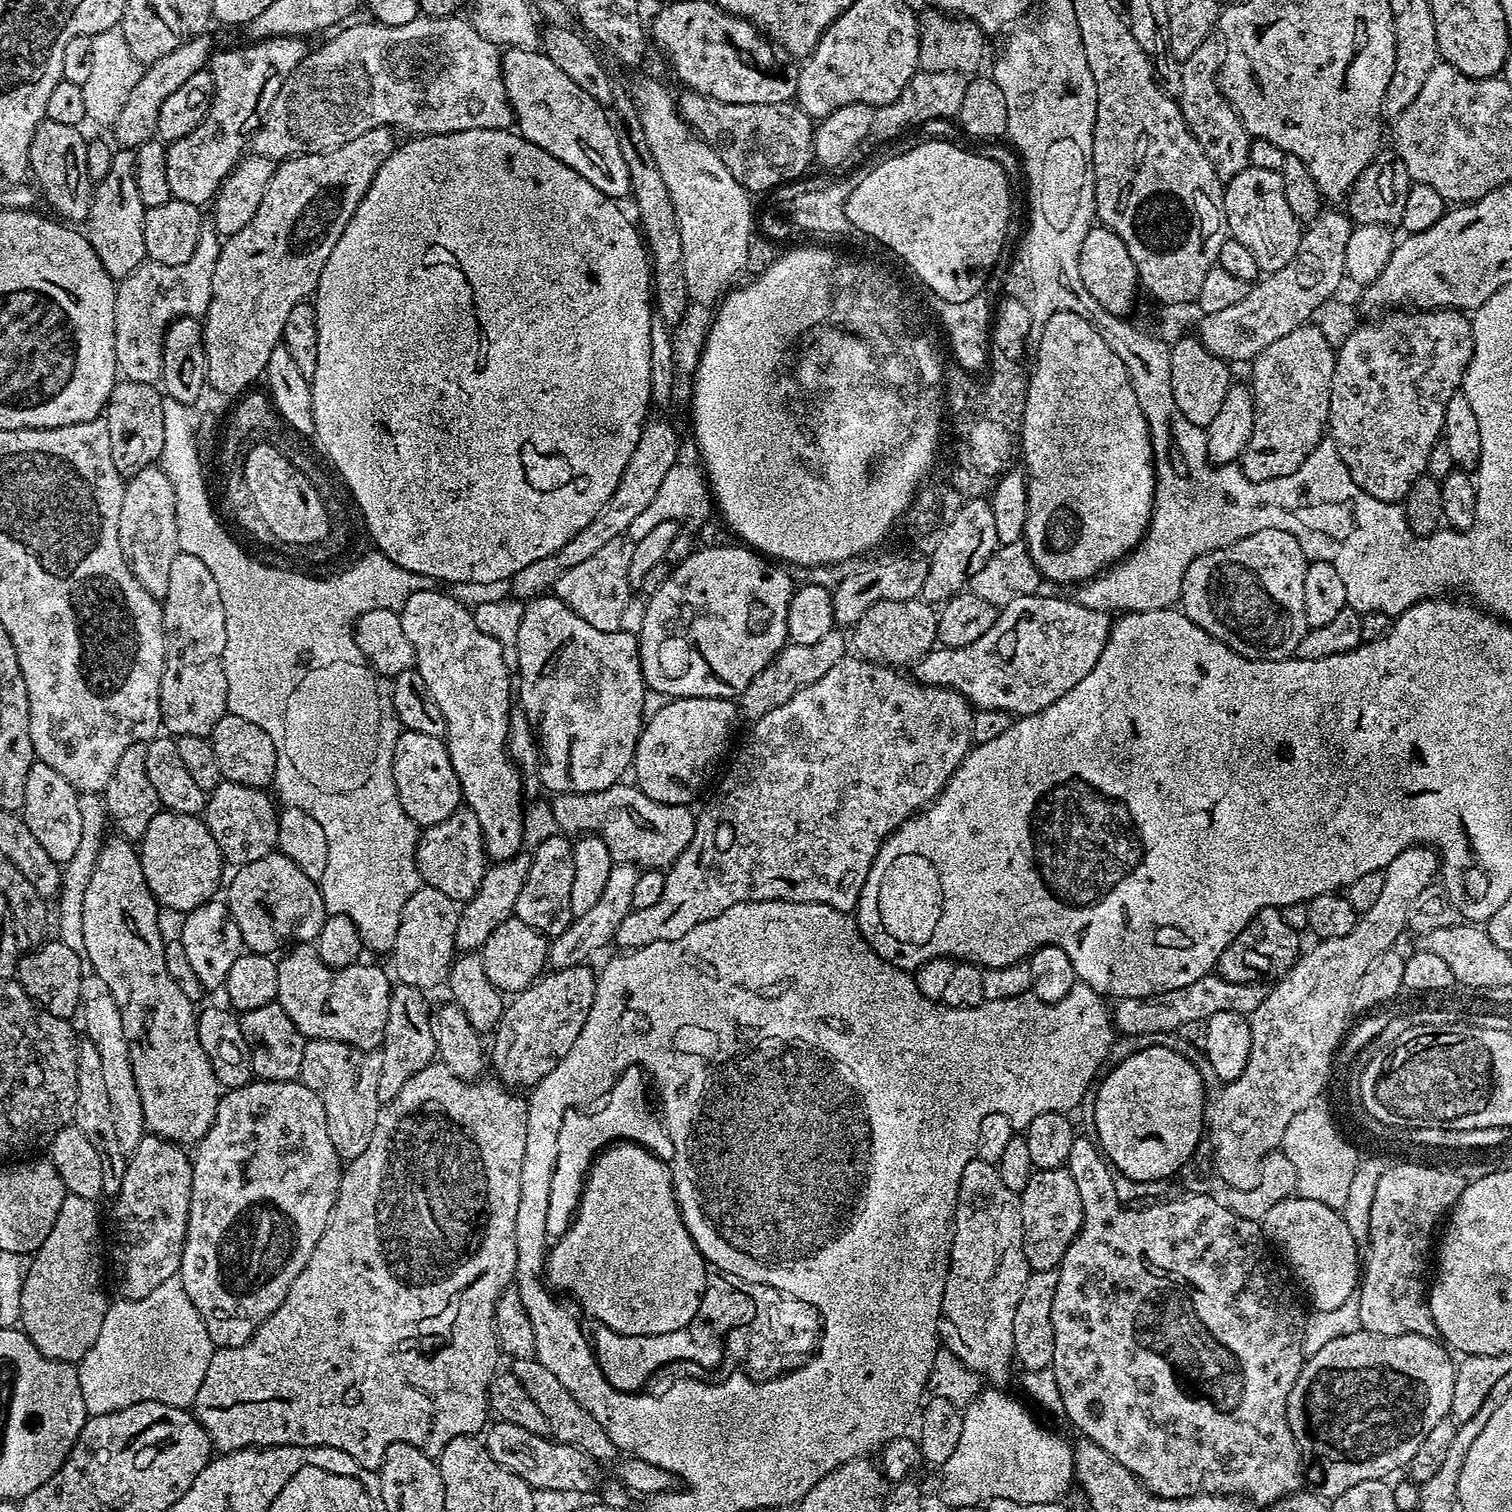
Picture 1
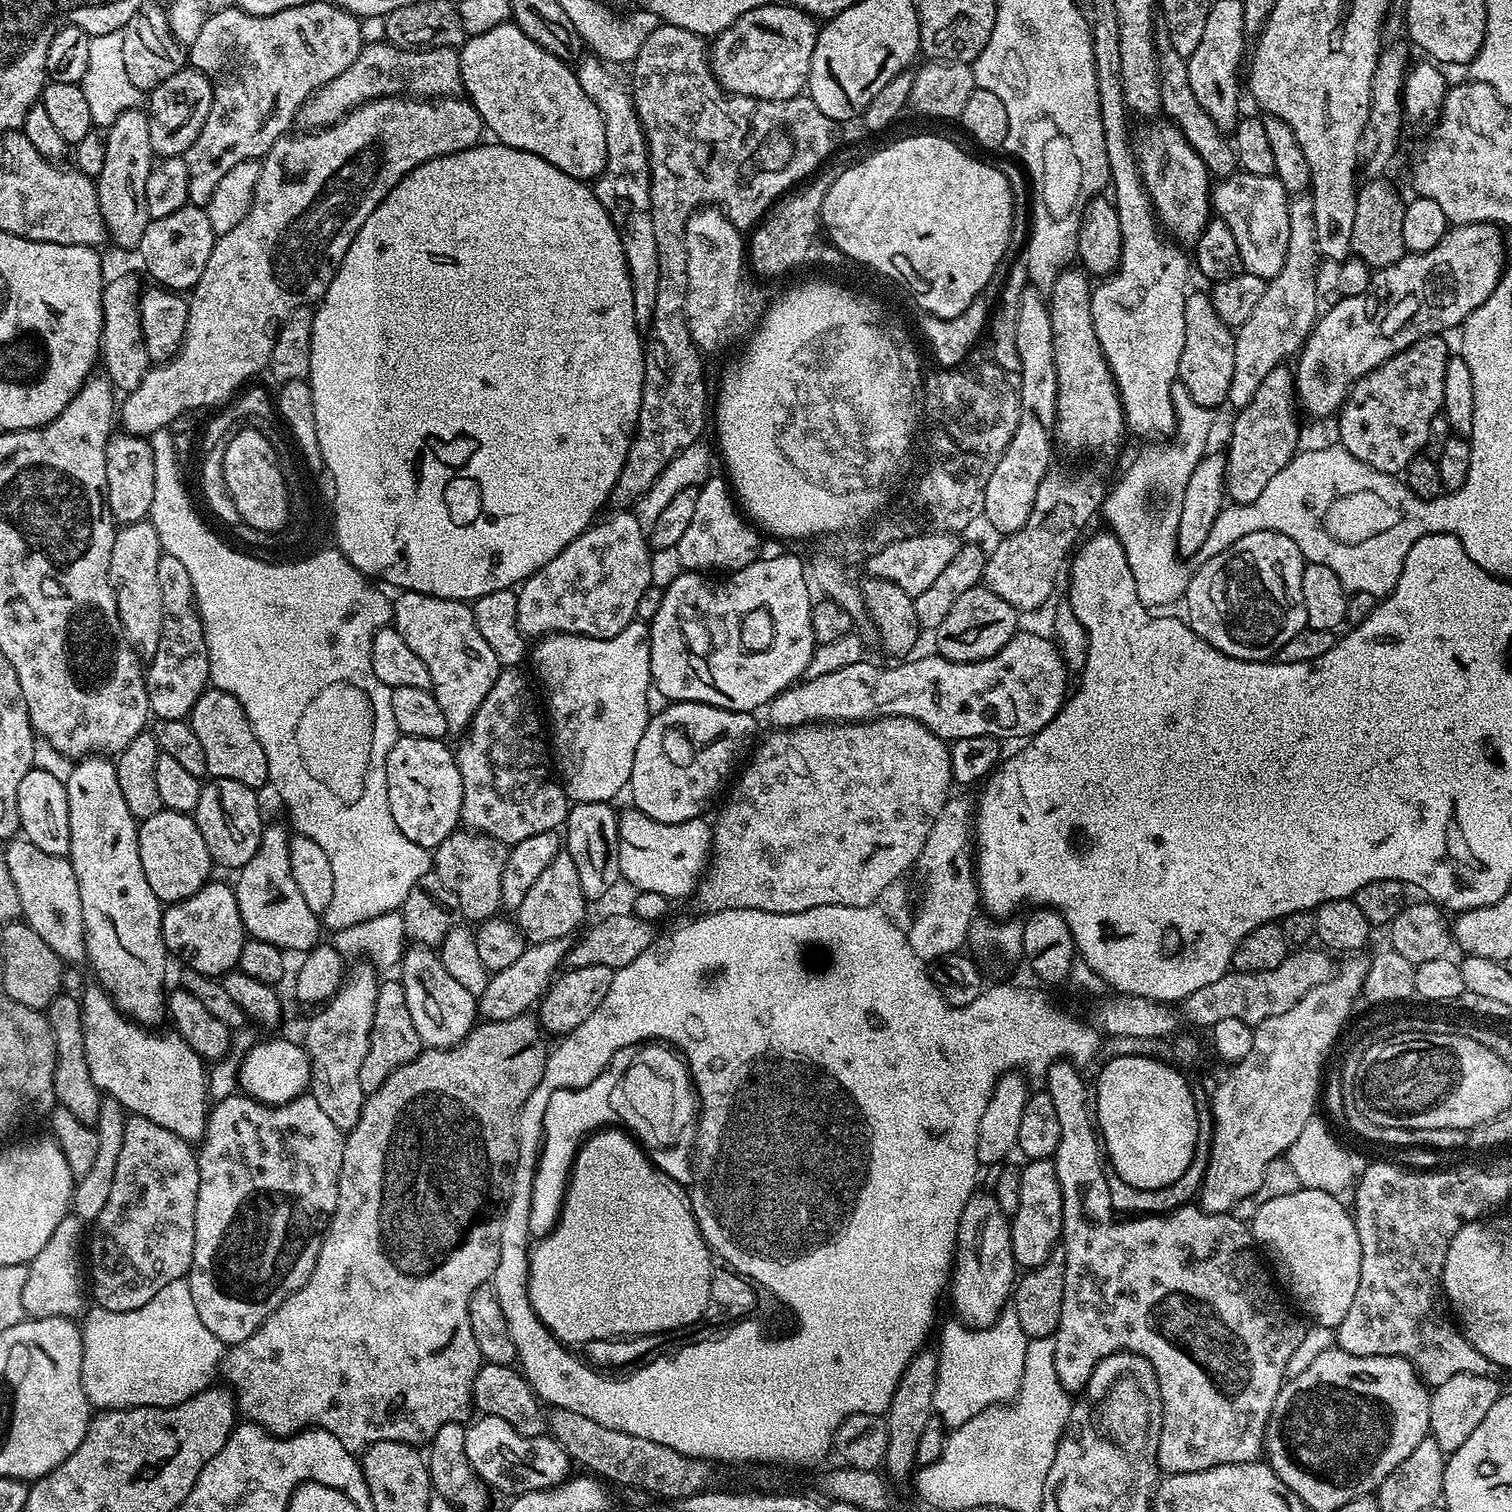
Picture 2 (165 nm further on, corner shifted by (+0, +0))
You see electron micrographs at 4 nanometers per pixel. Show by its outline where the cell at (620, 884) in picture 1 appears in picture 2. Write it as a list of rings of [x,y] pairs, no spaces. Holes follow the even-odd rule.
[[[566,938],[541,944],[529,943],[525,947],[522,958],[506,966],[506,970],[498,970],[489,975],[486,990],[478,997],[479,1015],[488,1020],[513,1020],[525,1015],[531,1009],[528,1007],[531,1004],[533,1007],[539,1001],[540,997],[548,991],[548,985],[561,971],[567,959],[569,947],[569,941]]]

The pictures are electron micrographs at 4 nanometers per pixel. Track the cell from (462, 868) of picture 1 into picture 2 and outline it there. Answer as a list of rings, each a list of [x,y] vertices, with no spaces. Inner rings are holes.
[[[471,830],[452,832],[430,856],[434,875],[458,897],[460,915],[465,921],[490,920],[501,911],[502,870],[506,867],[509,845]]]

